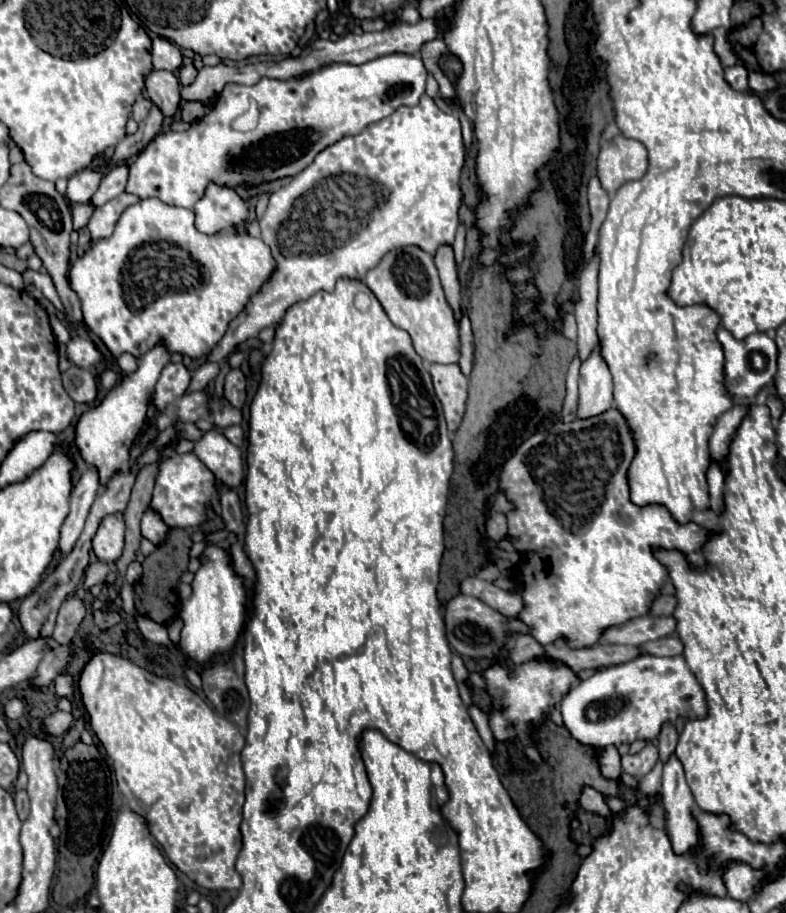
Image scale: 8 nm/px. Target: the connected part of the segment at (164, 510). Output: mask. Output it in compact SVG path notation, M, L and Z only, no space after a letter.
M194 452L174 454L158 462L158 476L152 492L150 508L164 520L168 528L190 528L206 522L206 508L220 506L216 476L196 458Z

